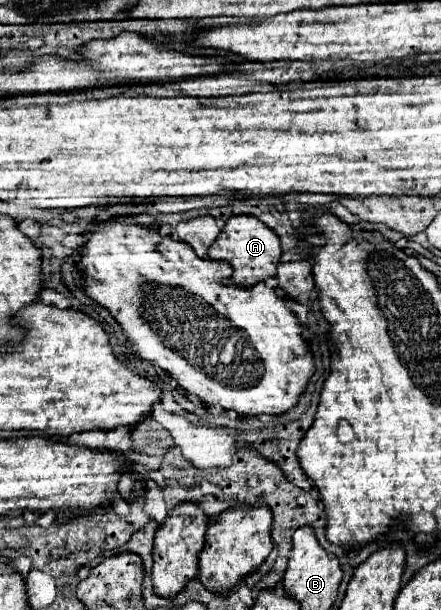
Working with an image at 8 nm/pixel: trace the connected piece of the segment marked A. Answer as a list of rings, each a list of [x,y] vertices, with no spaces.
[[[252,215],[230,217],[218,241],[214,241],[214,245],[210,245],[208,249],[208,259],[228,261],[234,269],[234,275],[232,275],[234,285],[244,285],[244,287],[252,287],[256,283],[266,281],[268,277],[274,277],[276,265],[280,263],[280,255],[282,255],[282,249],[280,249],[278,235]]]

